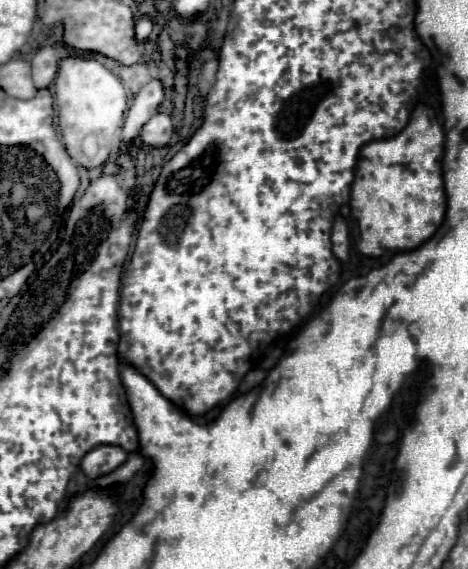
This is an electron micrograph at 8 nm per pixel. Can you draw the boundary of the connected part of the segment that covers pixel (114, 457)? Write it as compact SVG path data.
M100 445L88 451L84 455L80 467L88 479L98 479L100 475L112 473L116 467L120 467L126 461L126 451L116 445Z

